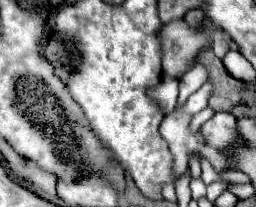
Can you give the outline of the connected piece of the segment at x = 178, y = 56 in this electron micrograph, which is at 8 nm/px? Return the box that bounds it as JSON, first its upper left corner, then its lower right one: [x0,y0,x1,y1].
[162,19,232,79]

